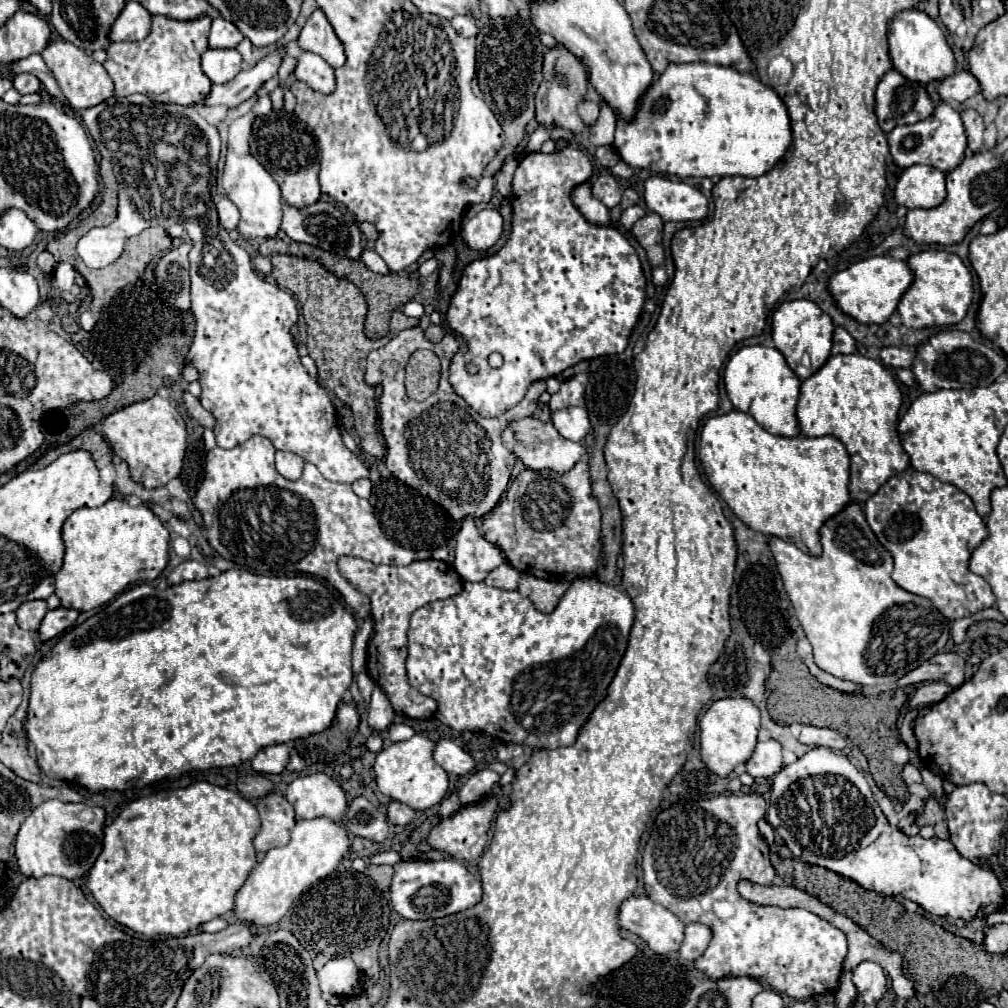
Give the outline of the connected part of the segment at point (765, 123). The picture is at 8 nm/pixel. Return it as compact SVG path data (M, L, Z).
M691 62L691 64L669 64L667 70L657 78L657 82L647 90L647 94L641 100L641 106L635 114L633 122L623 122L621 118L617 118L617 130L615 130L615 150L617 154L633 168L649 168L655 172L663 172L663 174L673 174L679 178L703 178L703 176L763 176L767 174L771 168L775 168L779 164L779 160L783 158L783 152L787 152L787 148L791 146L791 120L787 116L787 108L785 104L779 100L779 96L775 94L775 90L767 84L763 84L759 80L759 76L755 74L743 74L737 72L735 68L723 68L717 64L699 64L699 62Z

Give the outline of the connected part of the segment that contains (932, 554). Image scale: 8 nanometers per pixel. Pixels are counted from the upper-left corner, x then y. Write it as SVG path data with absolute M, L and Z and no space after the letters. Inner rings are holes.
M907 468L905 472L893 476L883 484L865 504L863 504L865 518L875 532L877 540L891 552L895 560L893 580L903 590L929 598L933 606L947 618L947 620L959 620L967 616L975 616L977 612L983 612L987 608L995 606L995 594L991 586L977 574L969 570L969 558L971 552L987 538L987 524L983 518L975 512L973 500L955 488L953 484L945 484L937 480L929 472L917 472L915 468Z

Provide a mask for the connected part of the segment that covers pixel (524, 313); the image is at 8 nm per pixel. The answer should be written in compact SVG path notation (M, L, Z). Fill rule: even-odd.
M567 146L553 154L527 154L513 176L513 224L507 244L499 252L470 263L462 273L447 310L447 324L467 340L469 348L463 362L451 362L449 384L483 418L501 416L507 408L519 404L531 382L557 376L583 360L621 354L629 344L629 336L645 306L645 276L629 240L615 226L587 222L573 204L571 194L575 186L587 182L591 174L593 164L579 148ZM491 352L499 352L505 360L499 370L493 370L487 362ZM467 362L479 364L479 372L467 374Z

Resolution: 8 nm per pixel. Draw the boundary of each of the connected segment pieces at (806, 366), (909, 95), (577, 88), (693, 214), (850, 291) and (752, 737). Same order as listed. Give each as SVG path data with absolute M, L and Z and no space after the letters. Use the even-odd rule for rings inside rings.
M811 300L783 302L773 314L773 342L775 348L785 356L789 368L803 380L803 376L813 376L831 356L835 326L823 310Z
M889 70L875 90L875 114L883 132L899 124L915 124L933 114L933 104L925 88Z
M555 46L549 48L543 56L543 82L535 94L535 106L537 106L537 122L541 126L553 128L553 126L561 126L561 128L569 128L571 132L579 134L585 128L585 122L581 120L577 106L579 102L585 100L587 94L587 68L585 64L571 54L565 46Z
M661 176L645 182L643 200L651 212L673 222L699 222L709 212L707 198L699 188Z
M873 256L851 264L847 270L837 272L829 280L829 290L839 308L853 316L861 324L883 324L899 306L899 296L911 286L911 268L907 260L895 260L891 256Z
M723 698L711 704L705 716L699 722L701 730L701 760L717 776L727 778L739 764L745 764L751 758L751 752L757 744L757 730L761 724L759 710L745 698Z

